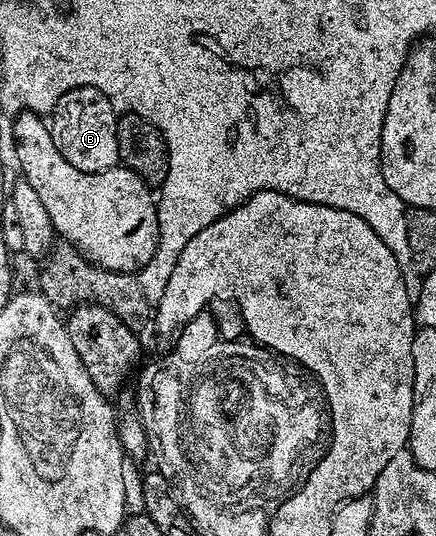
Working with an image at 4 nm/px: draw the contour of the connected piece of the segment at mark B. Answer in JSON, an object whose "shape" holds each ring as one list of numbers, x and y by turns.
{"shape":[[76,87,66,92,50,113,52,144,74,169,82,173,102,173,120,163,117,118,118,112,101,91,93,87]]}

